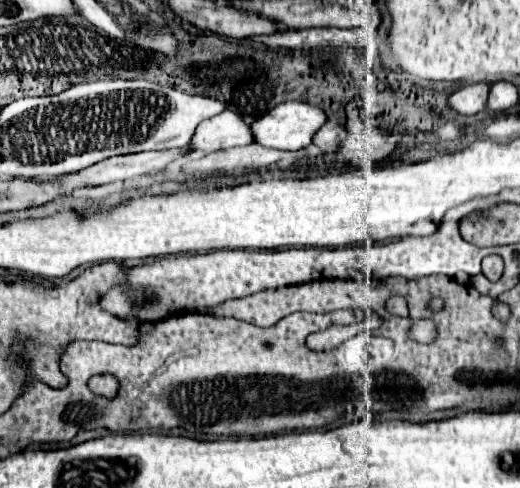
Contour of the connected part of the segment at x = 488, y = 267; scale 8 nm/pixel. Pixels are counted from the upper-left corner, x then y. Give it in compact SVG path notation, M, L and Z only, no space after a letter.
M486 256L482 260L482 274L488 280L492 280L492 282L500 280L502 278L502 272L504 272L504 260L500 256Z

